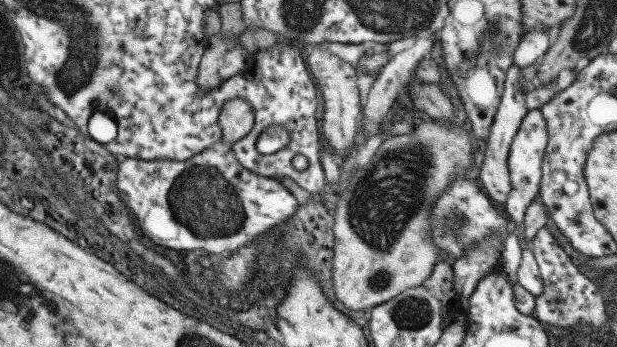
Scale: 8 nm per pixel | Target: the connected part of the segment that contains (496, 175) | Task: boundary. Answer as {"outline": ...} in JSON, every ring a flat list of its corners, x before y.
{"outline":[[509,67,505,73,505,83,503,83,503,93,497,105,497,111,493,115,489,135,485,137,485,149,483,149,483,161,479,165,477,181,481,181,481,189,485,189,485,195,493,201,493,205,503,205,507,199,507,193,511,191,511,181,509,181,509,169,507,169,507,157,509,157,509,147,513,143,515,133,519,131,523,117,529,113,525,107,525,87,519,81,519,67]]}

